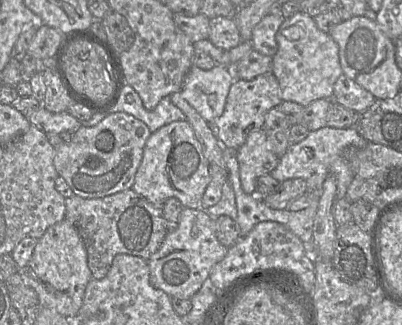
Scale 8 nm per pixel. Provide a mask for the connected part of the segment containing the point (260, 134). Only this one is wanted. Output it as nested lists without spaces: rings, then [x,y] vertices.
[[[264,129],[251,132],[245,143],[237,149],[240,181],[245,193],[256,195],[259,177],[270,174],[280,159],[269,149]]]

